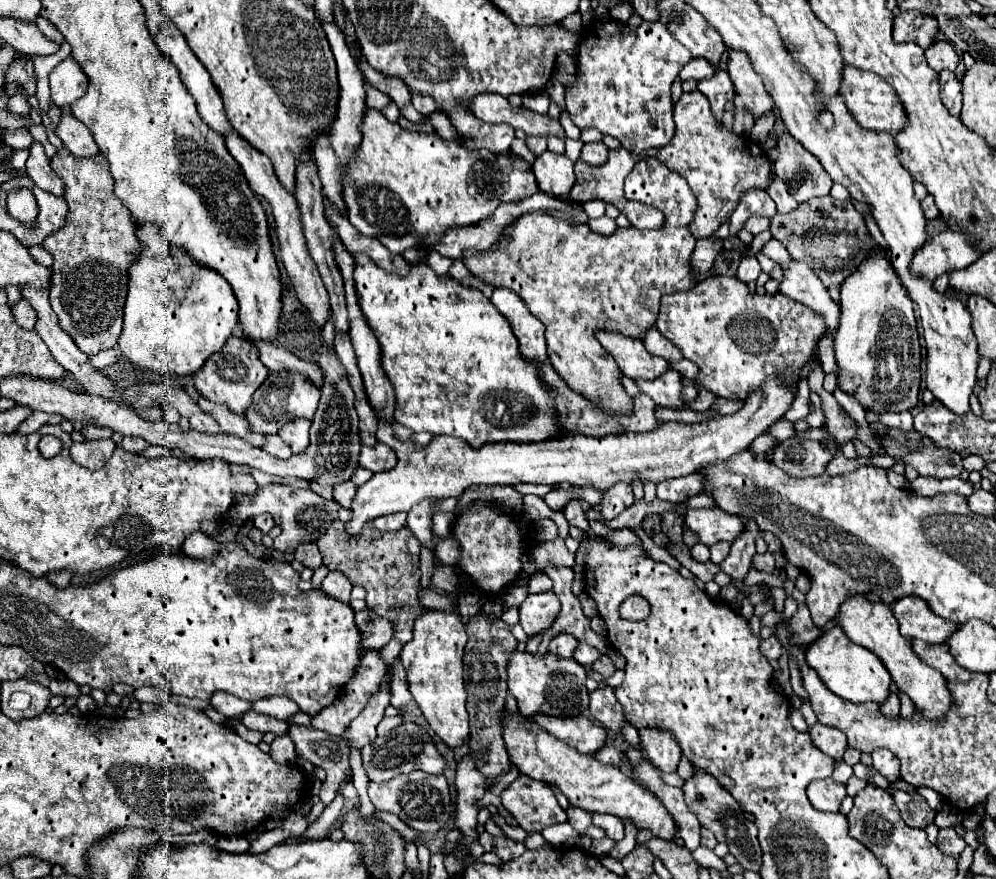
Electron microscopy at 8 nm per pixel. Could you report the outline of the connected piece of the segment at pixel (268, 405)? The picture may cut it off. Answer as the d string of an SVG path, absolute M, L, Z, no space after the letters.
M273 374L257 392L251 402L251 410L247 410L245 418L251 422L251 428L259 434L277 434L277 430L295 418L309 418L313 420L313 414L317 410L321 392L315 388L311 380L307 380L303 374L287 374L279 376Z

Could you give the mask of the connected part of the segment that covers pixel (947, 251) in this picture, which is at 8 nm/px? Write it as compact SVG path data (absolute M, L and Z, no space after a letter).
M945 230L933 240L925 242L915 254L909 264L909 270L933 282L943 272L953 272L969 266L979 258L979 250L969 244L967 234L959 234L959 230Z

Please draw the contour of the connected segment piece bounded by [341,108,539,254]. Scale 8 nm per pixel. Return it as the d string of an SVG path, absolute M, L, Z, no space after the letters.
M367 108L363 114L361 144L351 156L343 172L341 196L347 206L347 220L365 236L377 238L393 254L401 254L407 248L431 248L449 228L469 226L493 214L501 200L519 202L531 194L537 194L535 176L531 164L515 156L513 152L493 154L489 150L469 150L459 142L441 140L433 134L419 134L403 130L397 122L389 122L379 110Z

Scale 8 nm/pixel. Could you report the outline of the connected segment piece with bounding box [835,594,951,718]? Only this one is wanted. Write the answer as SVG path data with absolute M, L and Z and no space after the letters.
M849 594L835 614L837 624L843 628L843 632L859 646L871 650L879 656L879 660L885 664L885 668L891 674L891 680L897 684L901 692L911 696L915 702L915 708L925 718L943 718L947 710L951 708L951 694L947 690L945 678L937 670L931 670L931 666L919 662L915 658L915 652L911 650L911 642L899 634L899 626L895 616L891 614L891 608L883 602L869 602L867 594Z

